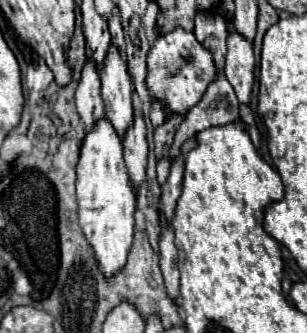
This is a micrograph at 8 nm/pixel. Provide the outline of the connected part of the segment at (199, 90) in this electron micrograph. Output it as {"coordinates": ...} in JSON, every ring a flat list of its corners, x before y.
{"coordinates":[[180,26,160,36,148,52,148,90,154,98,166,102,170,112,186,114,194,104,198,104,206,86,214,80,214,74,216,66,212,54,196,40,192,32,186,32]]}

